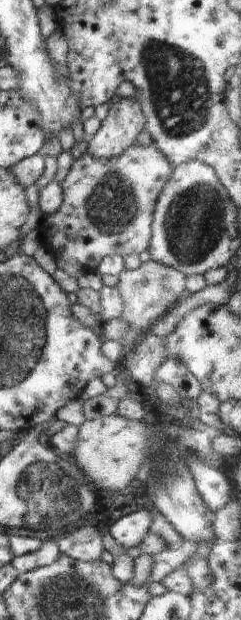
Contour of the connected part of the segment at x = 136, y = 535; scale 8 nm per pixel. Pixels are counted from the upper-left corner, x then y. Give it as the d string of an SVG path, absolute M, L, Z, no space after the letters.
M141 509L120 517L111 525L109 532L125 550L138 546L148 534L153 522L151 511Z

